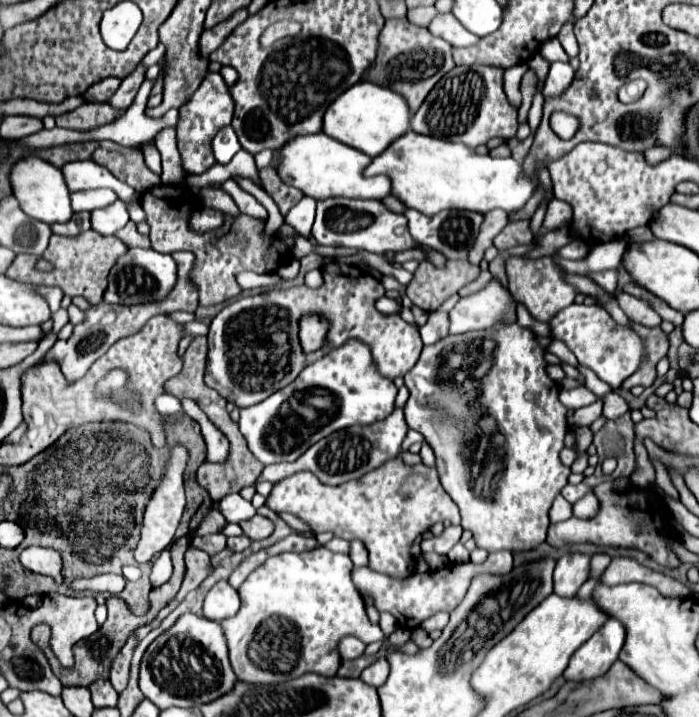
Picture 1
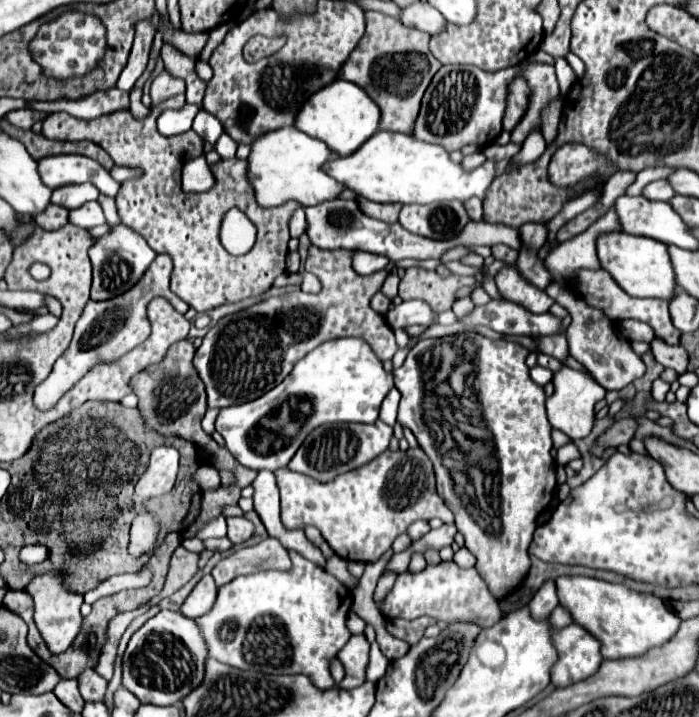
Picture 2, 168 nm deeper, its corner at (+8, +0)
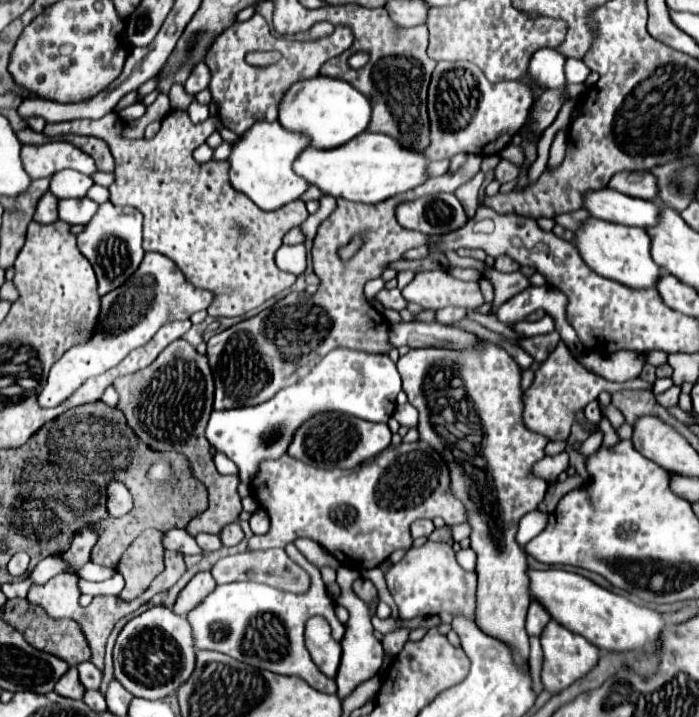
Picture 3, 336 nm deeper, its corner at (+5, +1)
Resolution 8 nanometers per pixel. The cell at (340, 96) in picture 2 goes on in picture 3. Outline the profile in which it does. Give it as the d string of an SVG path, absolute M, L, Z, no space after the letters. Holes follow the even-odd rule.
M326 75L298 81L284 95L282 105L278 109L278 121L290 131L306 133L316 149L336 149L352 137L358 137L362 131L368 129L370 117L372 107L358 89L354 89L348 81L332 79Z

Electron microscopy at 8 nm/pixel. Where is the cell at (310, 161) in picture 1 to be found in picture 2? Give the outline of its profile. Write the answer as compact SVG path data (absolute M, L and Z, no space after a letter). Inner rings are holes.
M293 126L261 134L253 140L247 156L247 180L255 192L255 202L265 208L275 208L287 200L295 200L303 206L333 200L343 186L321 170L321 164L333 158L337 158L337 154L333 154L321 140L311 138Z

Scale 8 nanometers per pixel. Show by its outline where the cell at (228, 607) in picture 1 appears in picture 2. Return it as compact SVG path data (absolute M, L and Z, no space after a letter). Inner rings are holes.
M205 574L197 586L193 588L193 592L187 596L187 600L181 606L181 614L187 618L199 618L203 616L213 604L215 604L215 594L217 594L217 586L215 580L211 578L211 574Z

